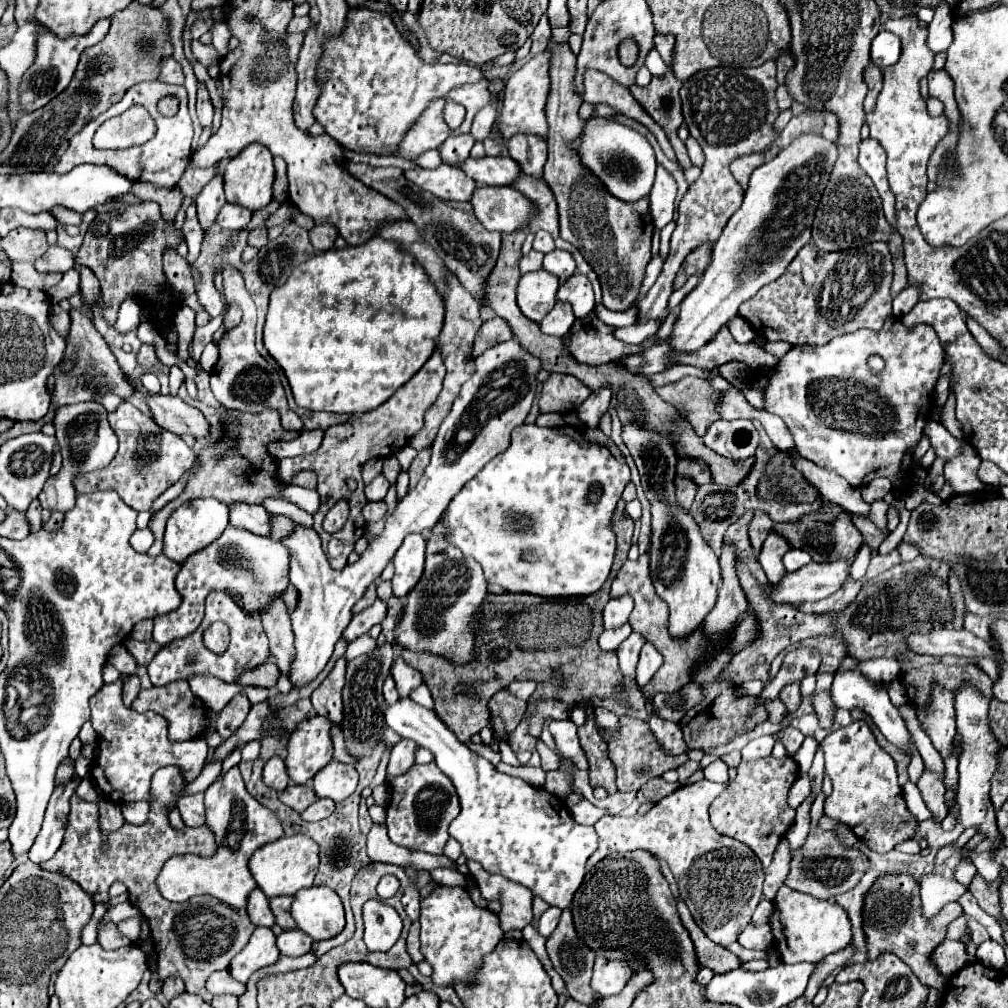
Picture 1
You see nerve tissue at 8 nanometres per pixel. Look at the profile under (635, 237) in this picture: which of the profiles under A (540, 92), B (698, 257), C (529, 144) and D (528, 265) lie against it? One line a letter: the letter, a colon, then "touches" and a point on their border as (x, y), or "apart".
A: touches (548, 92)
B: apart
C: touches (547, 156)
D: apart

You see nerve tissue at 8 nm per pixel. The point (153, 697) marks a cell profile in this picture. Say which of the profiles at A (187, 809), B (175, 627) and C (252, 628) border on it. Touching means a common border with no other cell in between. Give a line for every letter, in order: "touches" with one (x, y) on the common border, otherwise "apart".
A: apart
B: apart
C: touches (170, 682)

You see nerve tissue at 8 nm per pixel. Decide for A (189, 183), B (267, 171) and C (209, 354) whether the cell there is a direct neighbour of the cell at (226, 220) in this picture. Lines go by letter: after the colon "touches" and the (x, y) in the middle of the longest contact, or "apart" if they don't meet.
A: apart
B: touches (239, 204)
C: apart

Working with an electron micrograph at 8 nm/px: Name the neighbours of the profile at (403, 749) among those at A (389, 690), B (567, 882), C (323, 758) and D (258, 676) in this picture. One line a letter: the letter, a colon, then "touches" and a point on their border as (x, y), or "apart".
A: apart
B: touches (409, 738)
C: apart
D: apart

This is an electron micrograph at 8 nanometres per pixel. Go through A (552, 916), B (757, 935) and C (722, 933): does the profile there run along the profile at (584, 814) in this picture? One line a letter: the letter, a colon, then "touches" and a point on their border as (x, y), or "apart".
A: apart
B: apart
C: touches (599, 818)

